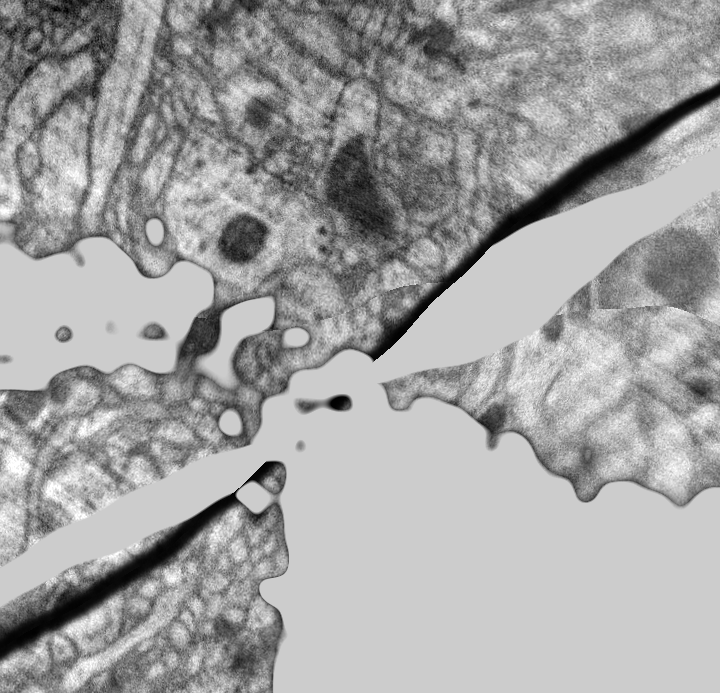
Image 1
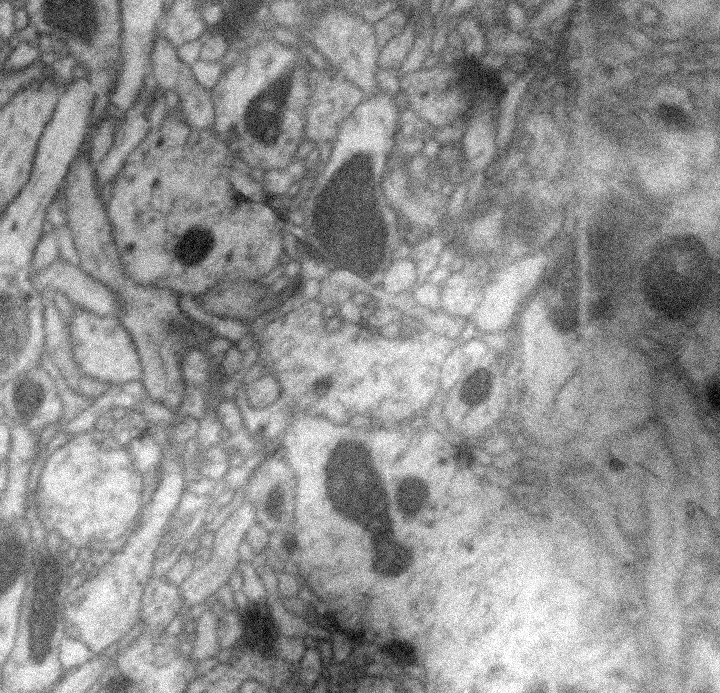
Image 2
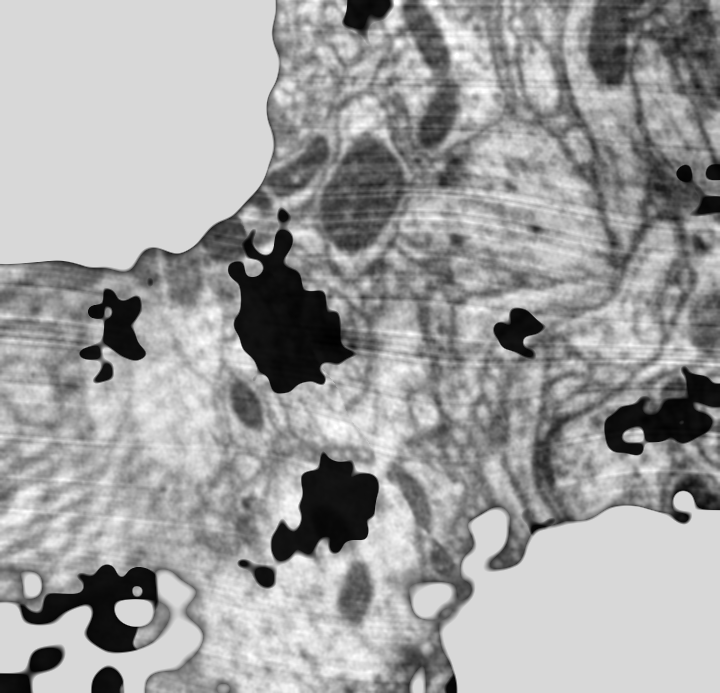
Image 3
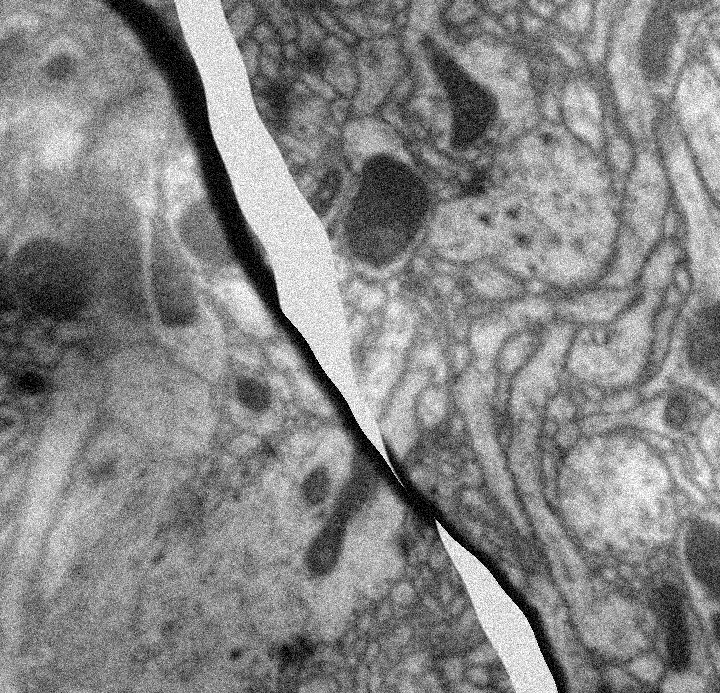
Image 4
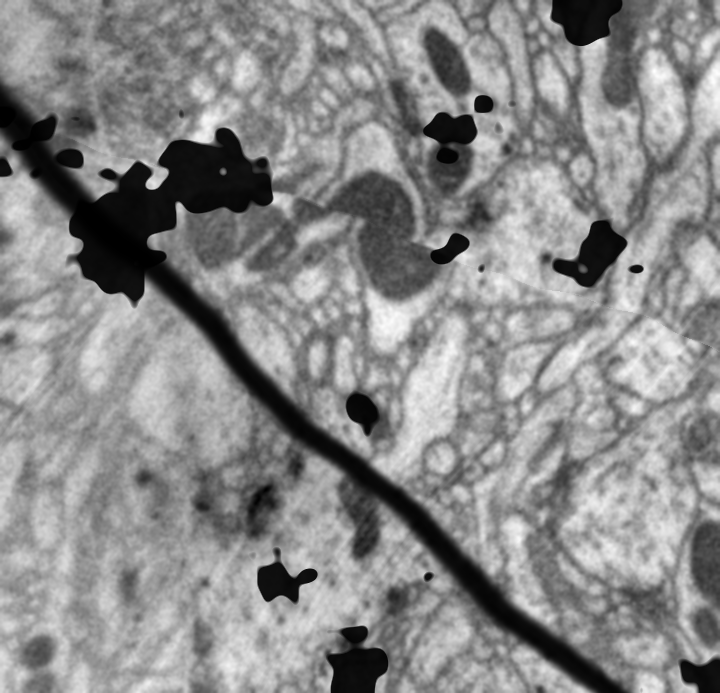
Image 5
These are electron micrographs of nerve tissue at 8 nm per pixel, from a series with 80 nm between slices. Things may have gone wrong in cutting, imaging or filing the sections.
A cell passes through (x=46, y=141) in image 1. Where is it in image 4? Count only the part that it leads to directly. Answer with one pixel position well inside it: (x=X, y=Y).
(x=703, y=105)

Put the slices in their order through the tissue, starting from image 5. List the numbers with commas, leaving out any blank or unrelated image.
5, 3, 4, 2, 1

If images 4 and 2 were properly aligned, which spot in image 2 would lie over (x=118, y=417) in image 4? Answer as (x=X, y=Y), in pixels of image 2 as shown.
(x=635, y=434)

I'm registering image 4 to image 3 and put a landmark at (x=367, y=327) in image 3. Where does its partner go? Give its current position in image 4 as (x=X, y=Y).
(x=391, y=341)

